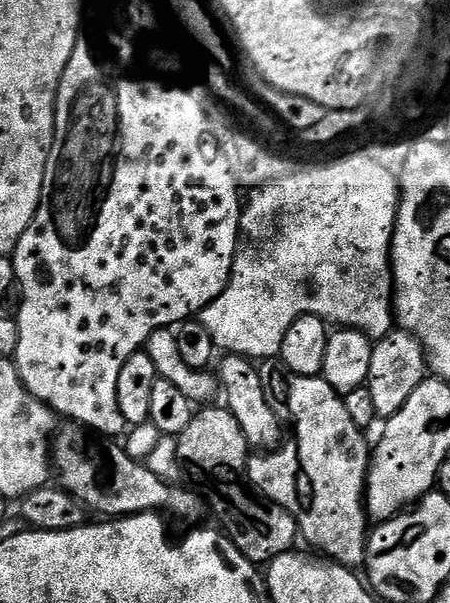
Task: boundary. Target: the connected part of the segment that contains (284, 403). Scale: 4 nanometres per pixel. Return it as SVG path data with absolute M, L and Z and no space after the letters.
M276 358L263 361L259 370L266 398L290 435L283 441L282 451L276 454L281 456L266 461L264 468L249 467L248 479L251 480L253 489L285 508L296 519L303 543L305 540L306 543L313 544L320 551L317 553L343 564L345 568L359 569L359 564L361 567L368 559L370 532L370 517L366 511L370 467L370 444L368 448L368 440L364 437L367 435L358 426L354 426L344 405L344 396L320 376L294 374L294 370L290 370Z

